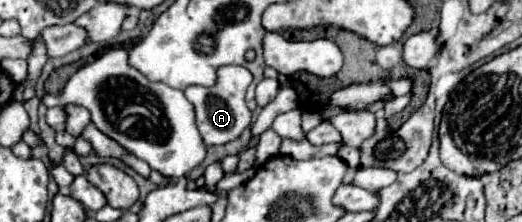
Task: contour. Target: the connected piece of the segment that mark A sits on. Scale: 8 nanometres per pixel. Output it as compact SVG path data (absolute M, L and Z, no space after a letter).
M222 66L218 68L218 80L214 86L188 86L184 90L186 98L196 108L196 124L206 146L232 142L250 126L252 114L244 100L250 82L252 82L252 74L244 66Z

